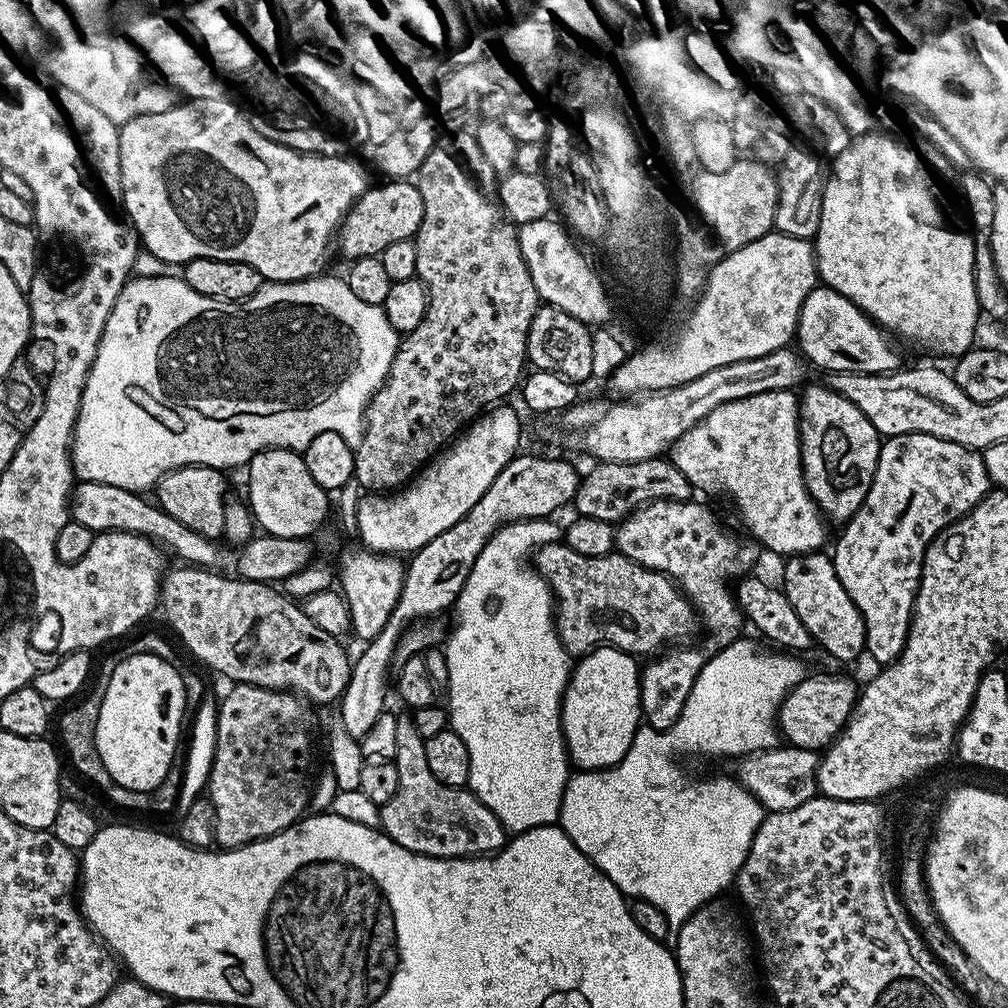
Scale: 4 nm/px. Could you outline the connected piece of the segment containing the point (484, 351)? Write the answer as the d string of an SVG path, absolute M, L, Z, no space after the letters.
M471 131L453 135L451 138L437 144L436 149L426 158L426 162L422 162L418 173L418 187L422 194L422 222L418 226L414 237L418 250L416 276L424 283L424 289L428 291L428 309L422 318L422 322L418 322L414 331L407 333L401 339L394 362L390 366L388 376L384 379L384 385L372 395L372 400L364 412L364 436L354 448L356 453L354 480L355 483L360 483L364 490L372 494L384 494L389 490L396 490L407 485L412 477L421 468L425 467L457 433L467 428L485 410L499 405L503 401L500 400L503 396L508 396L511 392L513 395L517 391L518 385L526 372L530 322L534 318L536 309L541 307L542 304L540 295L534 290L530 270L522 258L517 225L508 219L504 209L500 207L498 174L492 169L490 162L486 160L486 154L482 152L482 146L478 144Z

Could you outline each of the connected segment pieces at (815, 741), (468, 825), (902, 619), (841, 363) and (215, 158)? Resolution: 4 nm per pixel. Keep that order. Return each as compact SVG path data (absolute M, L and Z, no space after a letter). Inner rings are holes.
M824 672L821 676L805 675L804 680L788 691L780 704L778 728L789 745L794 748L827 749L840 735L840 729L848 723L856 706L858 684L848 676L835 676Z
M402 714L396 716L396 737L398 750L396 751L395 766L398 770L398 790L394 790L394 798L390 802L379 805L379 827L385 836L389 836L395 844L406 850L416 853L418 856L437 856L453 860L463 856L486 856L495 854L506 843L506 829L498 818L485 804L477 803L476 808L468 808L470 792L467 787L455 788L446 786L430 774L430 766L426 762L426 746L424 740L418 734L411 715Z
M930 434L889 436L881 443L870 490L860 509L843 525L844 533L836 540L836 553L830 556L838 582L842 582L846 594L850 594L860 611L866 630L864 647L876 666L892 664L902 654L912 621L920 572L924 569L924 558L932 541L941 535L946 522L965 516L989 491L988 466L985 457L975 448L958 446L958 442L934 438Z
M818 286L806 294L796 323L795 343L809 365L817 364L824 372L861 372L877 376L879 372L895 372L902 361L888 345L889 337L879 324L854 302L827 286Z
M211 96L211 97L210 97L210 98L198 98L198 99L197 99L197 100L189 100L189 99L185 99L185 100L184 100L184 101L183 101L183 102L181 102L181 103L179 103L179 104L176 104L176 105L174 105L174 107L172 107L172 108L171 108L171 109L170 109L170 110L162 110L162 111L161 111L161 112L151 112L151 113L150 113L150 114L142 114L142 115L141 115L141 116L138 116L138 115L133 115L133 116L132 116L132 117L131 117L131 119L132 119L132 121L130 121L130 122L129 122L129 124L128 124L128 128L127 128L127 124L126 124L126 131L125 131L125 132L124 132L124 133L123 133L123 136L122 136L122 147L123 147L123 149L124 149L124 165L123 165L123 166L122 166L122 174L123 174L123 175L124 175L124 177L123 177L123 178L122 178L122 186L123 186L123 187L124 187L124 199L123 199L123 201L122 201L122 208L123 208L123 211L124 211L124 212L125 212L125 213L126 213L126 216L127 216L127 219L128 219L128 220L129 220L129 221L130 221L130 223L131 223L131 225L132 225L132 227L133 227L133 228L135 228L135 229L136 229L136 234L137 234L137 237L138 237L138 239L139 239L139 241L140 241L140 243L141 243L141 245L143 245L143 247L144 247L144 248L145 248L145 249L147 249L147 251L149 251L149 252L153 252L153 254L154 254L154 255L155 255L155 256L157 256L157 257L158 257L158 258L162 258L162 259L163 259L163 260L165 260L165 262L167 262L167 264L179 264L179 265L181 265L181 266L183 266L183 265L186 265L186 264L189 264L189 262L190 262L190 261L191 261L191 260L193 260L193 259L194 259L194 258L214 258L214 259L215 259L215 260L229 260L229 261L230 261L230 262L246 262L246 263L247 263L247 264L249 264L249 265L250 265L250 266L254 266L254 270L258 270L258 274L262 274L262 275L263 275L263 276L264 276L264 279L265 279L265 281L268 281L268 282L291 282L291 281L293 281L293 280L306 280L306 279L309 279L309 278L311 278L311 277L313 277L313 276L318 276L318 275L321 275L321 273L323 273L323 272L324 272L324 271L325 271L325 268L324 268L324 255L326 255L326 254L327 254L327 252L328 252L328 247L330 247L330 246L331 246L331 244L332 244L332 247L333 247L333 244L334 244L334 237L335 237L335 236L336 236L336 235L337 235L337 232L338 232L338 229L339 229L339 227L340 227L340 225L341 225L341 224L343 224L343 223L344 223L344 215L346 215L346 214L347 214L347 213L348 213L348 211L349 211L349 210L350 210L350 209L352 209L352 204L353 204L353 202L354 202L354 201L356 201L356 199L357 199L357 198L359 198L359 197L360 197L360 196L361 196L361 194L363 194L363 193L364 193L364 192L366 192L366 191L368 191L368 189L369 189L369 187L370 187L370 181L368 181L368 172L367 172L367 170L366 170L366 169L364 169L364 168L363 168L363 166L362 166L362 165L360 165L360 164L359 164L359 162L358 162L358 161L356 161L356 160L351 160L351 159L352 159L352 158L353 158L353 157L352 157L352 156L351 156L351 155L348 155L348 154L345 154L345 155L342 155L342 156L314 156L314 155L312 155L312 153L310 153L310 152L296 152L296 151L294 151L294 149L292 149L292 148L287 148L287 147L286 147L286 146L282 146L282 145L281 145L281 144L279 144L279 143L278 143L278 142L274 142L274 141L273 141L273 140L271 140L271 139L270 139L270 138L266 138L266 137L265 137L265 136L264 136L264 135L262 135L262 134L261 134L261 132L260 132L260 131L259 131L259 130L257 130L257 128L255 128L255 127L254 127L254 126L253 126L253 124L252 124L252 117L251 117L251 115L249 115L249 113L248 113L248 112L247 112L247 111L245 111L245 109L244 109L244 112L243 112L243 110L242 110L242 109L240 109L240 108L239 108L239 106L238 106L238 105L236 105L236 104L235 104L235 102L234 102L234 101L232 101L232 100L228 100L228 99L229 99L229 98L225 98L225 97L224 97L224 96Z

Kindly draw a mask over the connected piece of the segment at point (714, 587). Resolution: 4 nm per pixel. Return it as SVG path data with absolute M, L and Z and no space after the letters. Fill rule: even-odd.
M695 499L654 500L615 525L615 551L669 576L688 597L699 623L708 631L701 648L672 646L643 665L640 673L642 720L647 727L659 732L669 732L674 722L678 722L682 706L686 706L686 698L690 698L690 690L694 690L694 682L708 658L741 639L742 613L732 583L751 569L748 567L755 562L758 551L755 543L743 544L738 537L731 536L706 505L696 503Z

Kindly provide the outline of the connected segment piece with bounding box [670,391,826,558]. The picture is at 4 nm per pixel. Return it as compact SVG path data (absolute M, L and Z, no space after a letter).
M795 391L790 392L767 392L766 394L754 394L750 398L742 398L738 402L726 402L722 406L718 406L718 410L710 410L710 414L706 414L704 420L699 420L694 427L686 430L686 434L682 434L682 438L678 438L676 443L670 449L670 459L674 466L678 466L678 470L682 470L682 474L686 474L686 478L692 483L693 489L700 490L705 488L708 492L720 492L725 488L728 491L730 499L736 503L736 508L740 511L742 519L748 523L748 528L753 532L755 543L757 545L769 548L772 552L777 552L780 558L789 556L800 556L804 552L815 552L823 549L824 544L824 524L826 520L818 511L812 496L806 490L804 485L804 477L800 470L800 410L798 407L798 396Z

